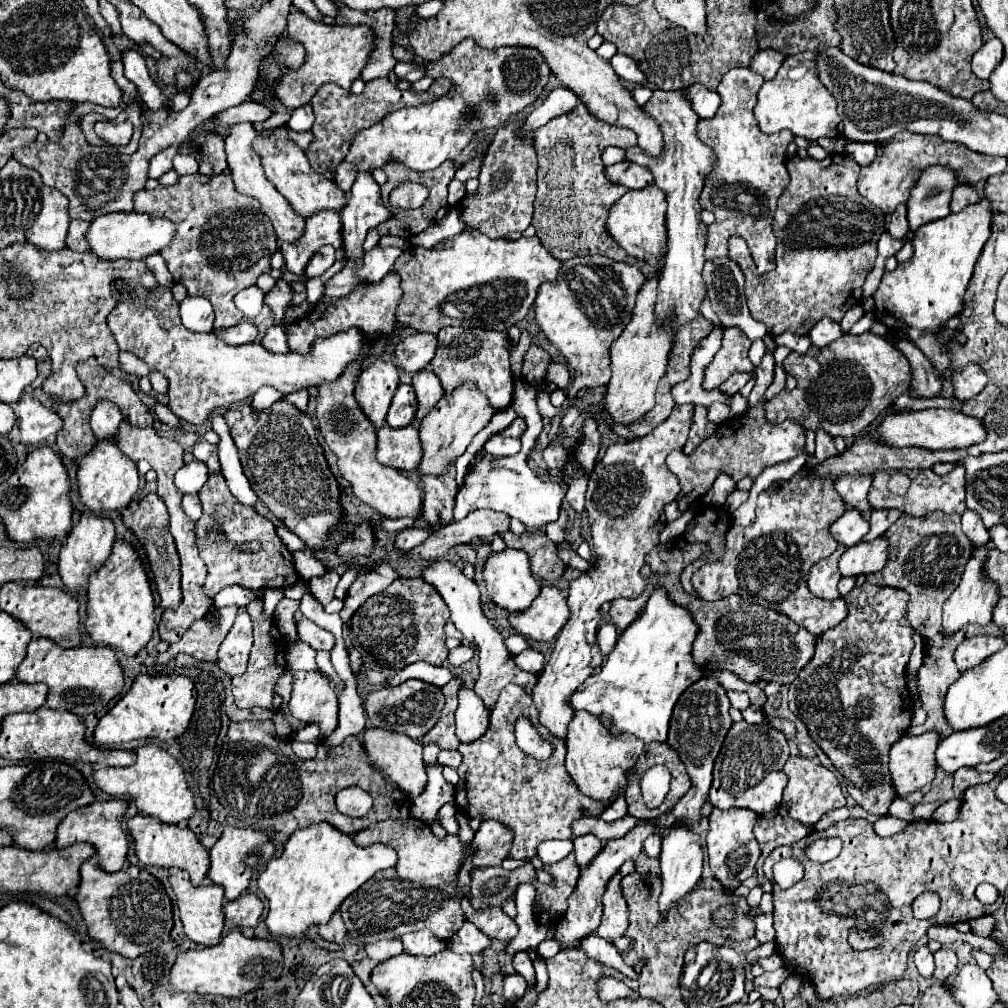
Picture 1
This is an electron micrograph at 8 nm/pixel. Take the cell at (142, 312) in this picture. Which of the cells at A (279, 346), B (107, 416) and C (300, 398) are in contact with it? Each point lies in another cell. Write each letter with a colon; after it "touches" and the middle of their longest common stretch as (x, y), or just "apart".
A: touches (274, 352)
B: apart
C: touches (295, 390)

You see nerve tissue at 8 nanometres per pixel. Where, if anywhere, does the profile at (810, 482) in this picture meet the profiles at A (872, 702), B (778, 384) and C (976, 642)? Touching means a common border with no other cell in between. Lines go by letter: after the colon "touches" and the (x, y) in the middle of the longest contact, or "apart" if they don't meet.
A: touches (838, 622)
B: apart
C: apart

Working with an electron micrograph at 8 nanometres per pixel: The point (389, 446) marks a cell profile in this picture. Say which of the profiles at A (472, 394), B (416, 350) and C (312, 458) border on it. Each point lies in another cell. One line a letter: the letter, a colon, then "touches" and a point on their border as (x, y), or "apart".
A: touches (421, 448)
B: apart
C: apart

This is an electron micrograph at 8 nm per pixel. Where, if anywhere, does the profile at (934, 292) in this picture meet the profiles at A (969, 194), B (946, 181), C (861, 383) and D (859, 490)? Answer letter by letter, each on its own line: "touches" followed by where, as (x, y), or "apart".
A: touches (966, 207)
B: touches (933, 220)
C: touches (890, 340)
D: apart

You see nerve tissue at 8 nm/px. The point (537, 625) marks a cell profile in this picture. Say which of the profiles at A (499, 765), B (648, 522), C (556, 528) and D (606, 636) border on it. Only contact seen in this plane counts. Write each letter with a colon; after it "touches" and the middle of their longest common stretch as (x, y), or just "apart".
A: apart
B: touches (568, 620)
C: apart
D: apart

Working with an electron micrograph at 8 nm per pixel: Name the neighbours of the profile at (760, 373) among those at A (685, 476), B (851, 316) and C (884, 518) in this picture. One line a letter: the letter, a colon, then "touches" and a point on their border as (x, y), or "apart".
A: touches (757, 401)
B: apart
C: apart

